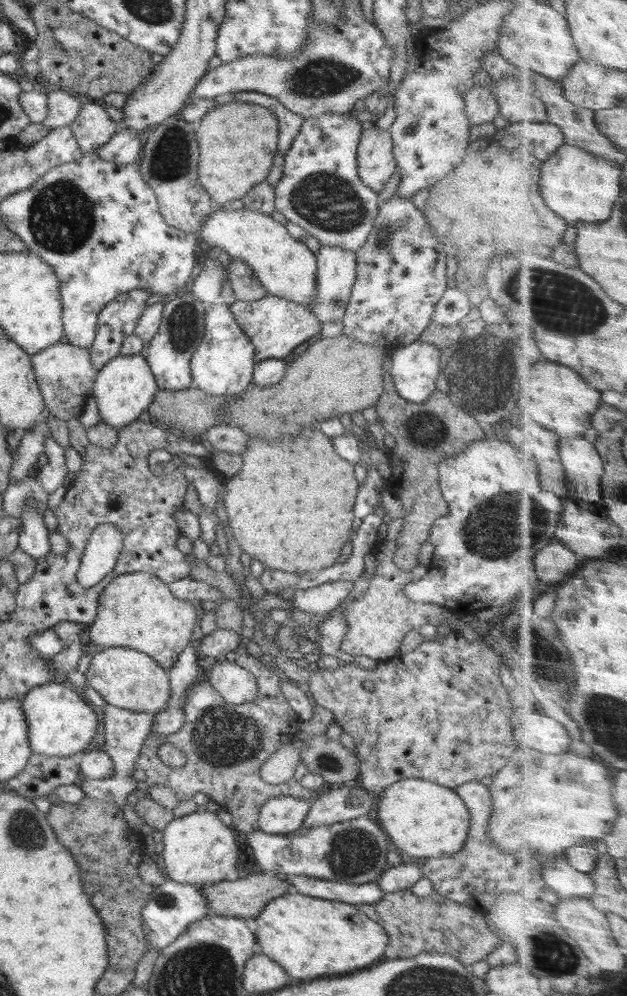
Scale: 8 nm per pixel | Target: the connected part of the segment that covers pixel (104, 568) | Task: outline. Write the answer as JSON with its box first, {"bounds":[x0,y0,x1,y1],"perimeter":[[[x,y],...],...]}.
{"bounds":[76,524,123,588],"perimeter":[[[99,524],[92,531],[76,573],[80,586],[91,588],[104,580],[123,549],[123,536],[115,524]]]}

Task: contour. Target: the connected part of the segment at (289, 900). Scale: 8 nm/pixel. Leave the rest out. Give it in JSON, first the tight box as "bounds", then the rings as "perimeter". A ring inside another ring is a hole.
{"bounds":[250,892,389,980],"perimeter":[[[296,892],[286,893],[272,899],[250,922],[253,925],[256,942],[262,948],[261,953],[270,956],[274,962],[278,962],[288,972],[288,976],[300,978],[300,980],[330,976],[330,974],[344,974],[344,972],[354,972],[358,968],[364,968],[380,960],[380,956],[386,950],[386,945],[389,944],[389,936],[382,926],[370,920],[354,905],[338,900],[322,900],[304,896]],[[352,916],[360,918],[362,924],[352,922]]]}

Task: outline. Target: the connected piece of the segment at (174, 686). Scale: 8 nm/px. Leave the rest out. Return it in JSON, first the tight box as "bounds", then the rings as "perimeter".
{"bounds":[167,644,207,708],"perimeter":[[[192,644],[182,651],[175,665],[168,671],[171,684],[171,697],[167,702],[168,707],[183,708],[180,706],[186,694],[186,688],[190,684],[197,683],[199,680],[198,672],[206,673],[207,665],[201,660],[199,653]]]}

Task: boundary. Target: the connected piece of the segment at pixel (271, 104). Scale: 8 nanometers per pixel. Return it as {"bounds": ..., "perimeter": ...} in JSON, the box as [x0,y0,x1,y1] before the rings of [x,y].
{"bounds":[234,92,304,155],"perimeter":[[[249,92],[245,95],[241,95],[240,93],[235,94],[234,99],[236,101],[242,100],[254,105],[258,104],[259,106],[268,108],[268,110],[274,113],[280,125],[280,138],[277,141],[278,151],[284,155],[290,146],[292,146],[294,138],[298,136],[300,126],[304,123],[304,118],[290,113],[290,111],[282,105],[282,102],[260,92]]]}

